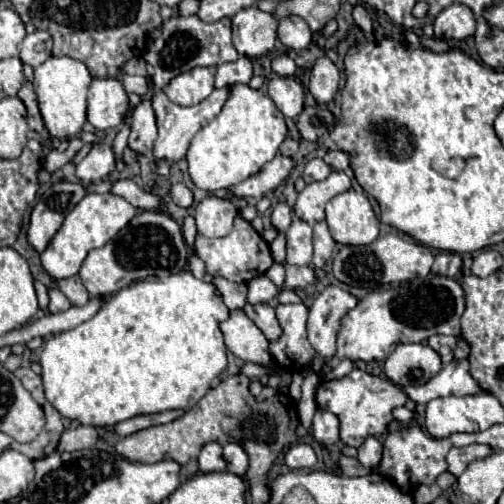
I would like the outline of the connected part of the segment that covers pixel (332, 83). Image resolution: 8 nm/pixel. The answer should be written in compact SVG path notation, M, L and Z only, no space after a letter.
M327 56L317 58L315 66L311 68L311 78L309 78L309 92L313 94L317 104L333 102L337 88L339 88L337 66Z

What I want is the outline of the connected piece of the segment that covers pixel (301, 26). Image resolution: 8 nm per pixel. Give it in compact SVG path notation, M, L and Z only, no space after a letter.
M287 16L279 20L279 30L277 30L277 38L293 50L299 48L307 48L311 42L311 30L309 26L305 26L303 18L297 16Z

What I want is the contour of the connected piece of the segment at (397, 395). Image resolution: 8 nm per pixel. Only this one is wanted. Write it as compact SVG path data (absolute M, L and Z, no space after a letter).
M353 370L341 380L323 380L317 388L317 406L333 412L339 418L339 438L347 446L361 446L369 434L383 434L387 424L393 420L391 410L395 406L403 406L407 402L407 394L387 378L371 376L363 370Z

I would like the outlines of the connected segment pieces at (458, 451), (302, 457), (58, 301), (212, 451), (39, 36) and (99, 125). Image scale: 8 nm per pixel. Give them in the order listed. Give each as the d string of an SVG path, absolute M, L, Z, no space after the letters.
M471 444L465 448L451 448L449 456L447 456L447 464L449 464L449 472L453 476L459 476L469 462L477 460L477 458L485 458L489 454L493 454L495 450L487 444Z
M295 444L285 452L285 464L289 468L311 468L315 462L317 458L309 444Z
M51 288L49 290L49 298L51 298L49 308L47 308L49 312L61 312L61 310L67 310L71 306L71 302L57 288Z
M209 442L203 446L199 454L199 470L201 472L223 472L225 460L223 460L223 450L219 442Z
M35 30L33 34L27 34L25 40L21 42L19 58L23 64L29 64L35 68L51 56L51 48L53 48L51 36L43 30Z
M95 78L87 94L87 120L97 130L117 128L129 112L129 100L117 78Z

